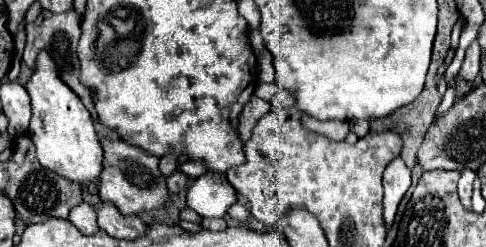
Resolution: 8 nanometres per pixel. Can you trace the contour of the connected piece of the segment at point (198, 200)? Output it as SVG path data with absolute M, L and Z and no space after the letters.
M205 172L187 190L187 208L205 218L223 218L233 202L237 192L223 174Z

